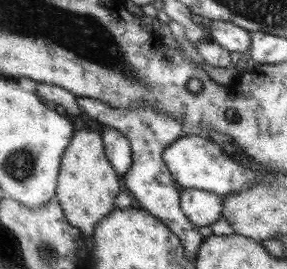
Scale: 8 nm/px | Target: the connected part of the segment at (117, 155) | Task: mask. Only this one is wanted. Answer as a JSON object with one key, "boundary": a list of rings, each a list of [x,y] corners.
{"boundary":[[[105,126],[100,133],[106,159],[117,175],[124,175],[131,166],[129,141],[115,129]]]}

